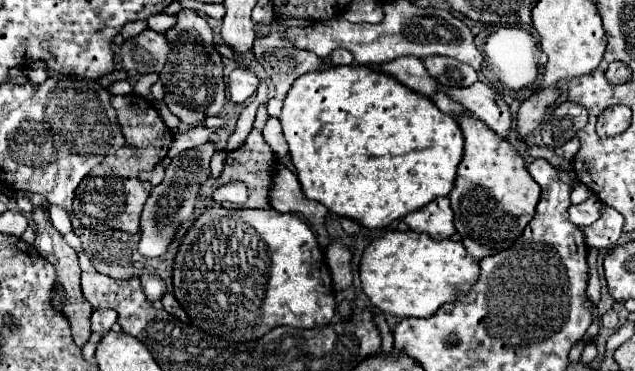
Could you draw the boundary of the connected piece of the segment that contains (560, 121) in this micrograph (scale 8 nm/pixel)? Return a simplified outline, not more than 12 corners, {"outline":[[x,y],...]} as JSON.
{"outline":[[565,101],[541,125],[541,139],[555,149],[587,123],[579,103]]}

